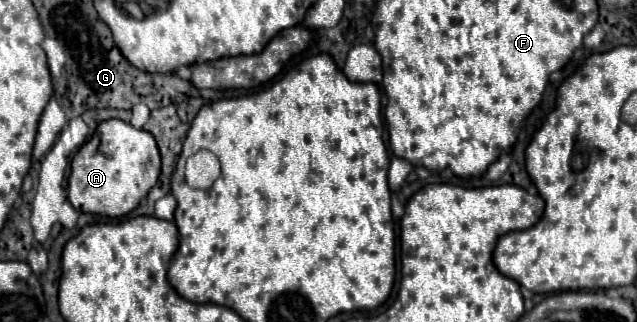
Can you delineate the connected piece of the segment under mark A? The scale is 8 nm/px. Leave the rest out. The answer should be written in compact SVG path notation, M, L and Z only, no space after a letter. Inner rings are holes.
M108 119L98 125L96 135L80 147L70 163L68 177L68 201L76 211L124 217L134 211L160 177L160 153L154 137L144 129L134 129L120 119ZM104 143L104 153L100 151Z

